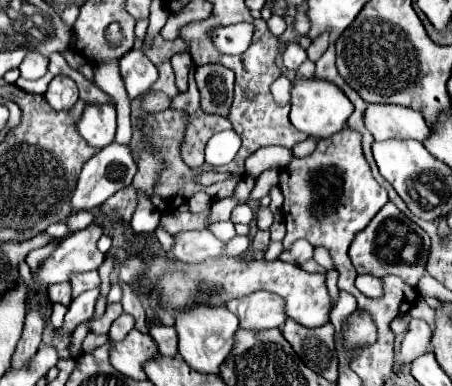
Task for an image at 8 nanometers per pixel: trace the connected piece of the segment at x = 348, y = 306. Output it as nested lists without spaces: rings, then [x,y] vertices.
[[[340,291],[339,301],[330,313],[330,322],[335,327],[334,341],[337,342],[337,335],[342,329],[342,319],[349,316],[357,308],[355,297],[351,294]]]

